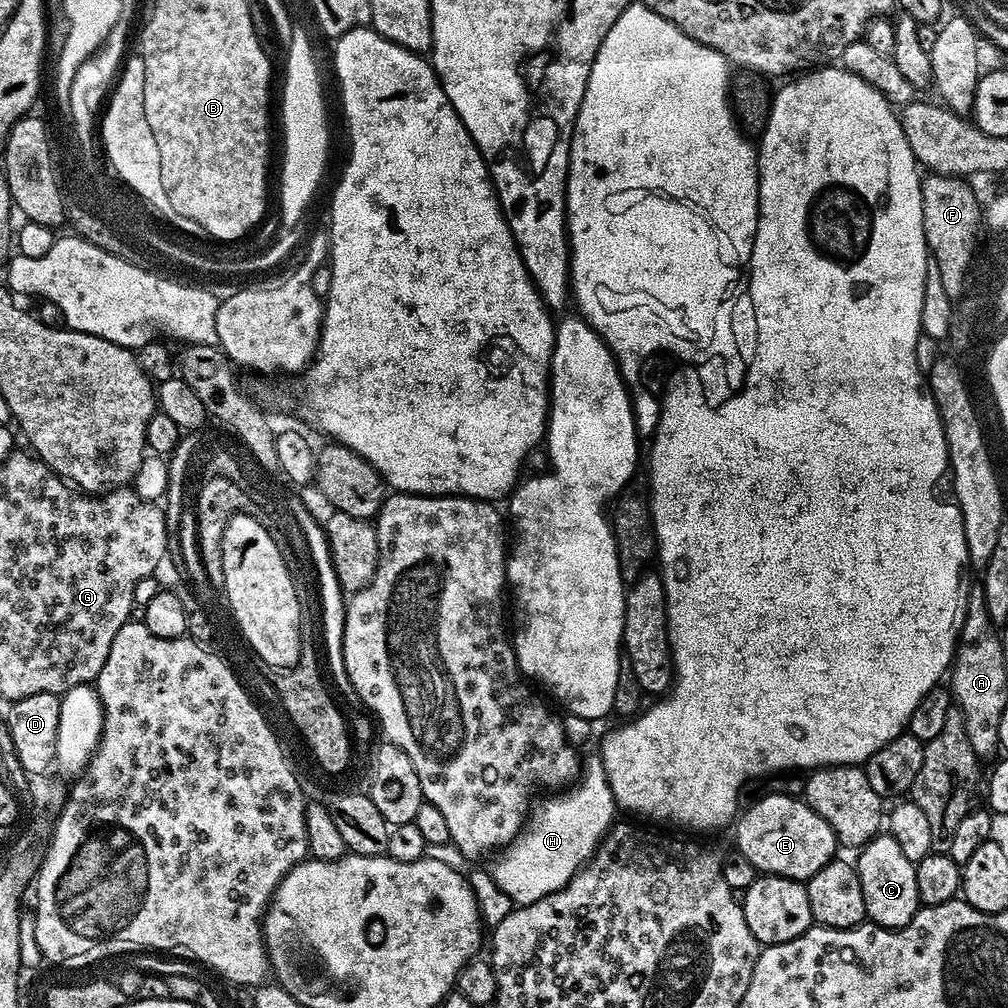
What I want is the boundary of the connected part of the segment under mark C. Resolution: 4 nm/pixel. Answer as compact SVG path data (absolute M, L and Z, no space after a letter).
M877 834L859 849L857 860L854 860L854 867L858 874L858 882L862 886L862 898L866 902L868 911L867 919L874 924L880 924L883 928L904 928L914 918L917 908L921 907L918 898L918 878L916 877L916 865L906 854L902 854L902 849L898 847L898 842L887 834Z

